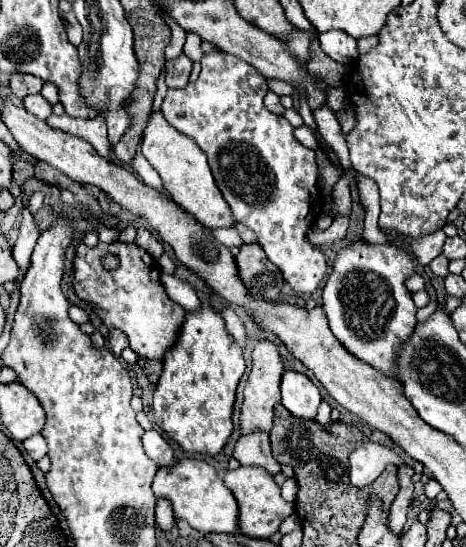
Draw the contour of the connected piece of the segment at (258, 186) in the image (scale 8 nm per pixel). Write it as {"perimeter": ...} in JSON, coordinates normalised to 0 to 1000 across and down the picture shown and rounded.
{"perimeter":[[[472,91],[438,99],[429,117],[433,128],[416,154],[403,154],[391,165],[365,161],[356,168],[348,205],[369,230],[378,230],[391,245],[416,252],[421,263],[438,274],[464,340],[481,355],[481,366],[489,369],[502,402],[549,424],[549,435],[567,453],[571,468],[579,472],[584,483],[601,490],[609,512],[627,523],[627,530],[639,541],[665,545],[704,501],[704,475],[691,453],[674,450],[661,439],[661,420],[691,388],[678,282],[674,274],[648,267],[631,252],[631,234],[614,216],[584,208],[567,194],[567,176],[575,172],[575,150],[549,124]]]}

